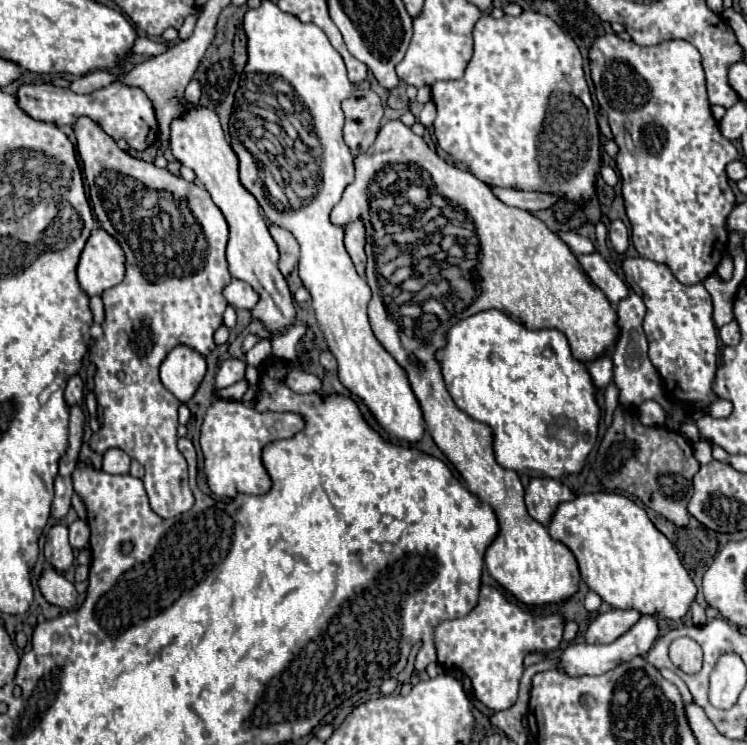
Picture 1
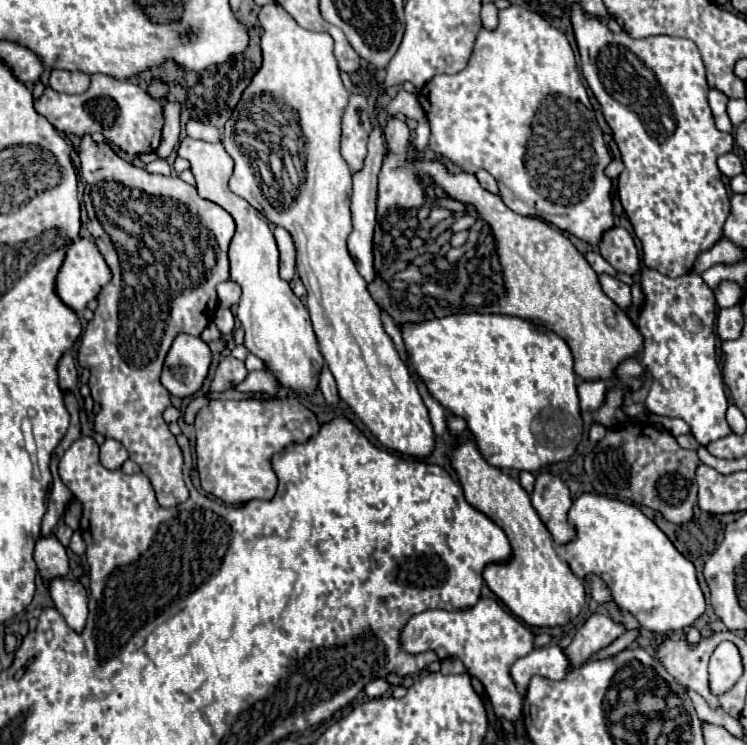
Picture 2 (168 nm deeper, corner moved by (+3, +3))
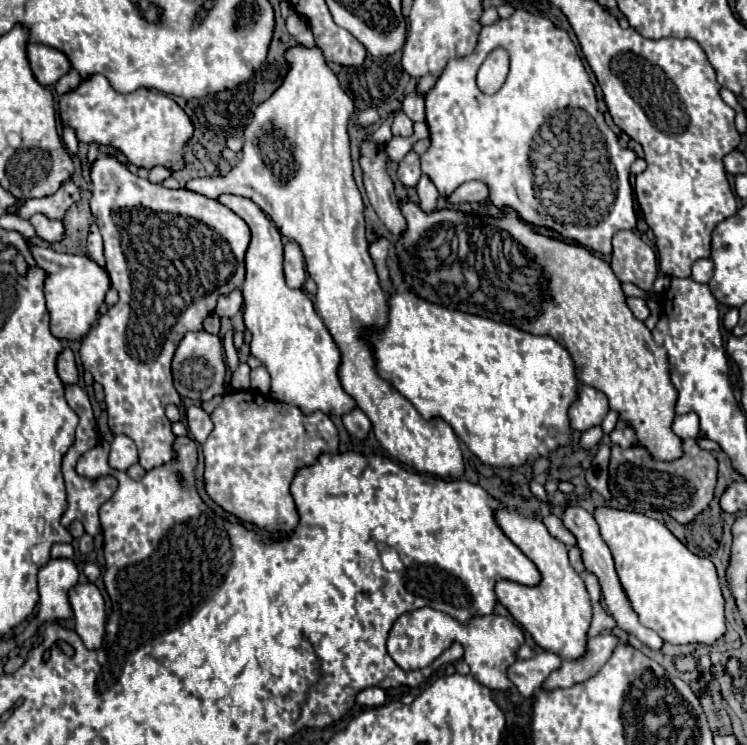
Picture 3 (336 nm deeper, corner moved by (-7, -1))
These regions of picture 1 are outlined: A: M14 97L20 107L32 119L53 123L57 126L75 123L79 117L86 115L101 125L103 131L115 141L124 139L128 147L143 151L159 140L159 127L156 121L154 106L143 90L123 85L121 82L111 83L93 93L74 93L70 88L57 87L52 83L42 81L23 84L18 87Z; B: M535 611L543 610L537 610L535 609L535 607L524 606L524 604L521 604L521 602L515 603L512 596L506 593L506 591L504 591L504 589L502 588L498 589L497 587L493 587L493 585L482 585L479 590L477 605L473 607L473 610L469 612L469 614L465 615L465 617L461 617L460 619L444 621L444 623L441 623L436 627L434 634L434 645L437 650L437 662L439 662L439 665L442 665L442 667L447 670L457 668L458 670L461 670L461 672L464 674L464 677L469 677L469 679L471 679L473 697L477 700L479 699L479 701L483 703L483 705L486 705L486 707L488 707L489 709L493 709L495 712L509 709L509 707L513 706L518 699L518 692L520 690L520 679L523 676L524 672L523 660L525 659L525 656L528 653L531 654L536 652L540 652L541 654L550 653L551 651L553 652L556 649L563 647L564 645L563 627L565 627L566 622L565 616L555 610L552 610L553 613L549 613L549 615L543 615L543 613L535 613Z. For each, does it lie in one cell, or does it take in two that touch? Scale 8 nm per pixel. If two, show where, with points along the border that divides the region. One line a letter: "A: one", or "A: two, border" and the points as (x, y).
A: one
B: one

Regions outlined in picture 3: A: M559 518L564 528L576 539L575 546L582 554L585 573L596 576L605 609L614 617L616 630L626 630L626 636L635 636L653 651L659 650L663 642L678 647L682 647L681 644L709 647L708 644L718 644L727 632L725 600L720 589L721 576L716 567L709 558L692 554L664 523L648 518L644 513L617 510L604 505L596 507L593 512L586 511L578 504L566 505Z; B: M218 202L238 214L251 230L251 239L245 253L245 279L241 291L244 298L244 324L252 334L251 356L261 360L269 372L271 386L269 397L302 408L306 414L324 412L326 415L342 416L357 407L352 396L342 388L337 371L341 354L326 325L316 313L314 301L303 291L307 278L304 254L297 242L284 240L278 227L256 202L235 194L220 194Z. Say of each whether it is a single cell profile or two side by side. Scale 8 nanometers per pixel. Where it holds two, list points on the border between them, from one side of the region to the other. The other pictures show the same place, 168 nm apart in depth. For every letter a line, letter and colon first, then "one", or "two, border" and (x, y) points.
A: two, border (592, 512), (599, 534), (611, 553), (615, 573), (630, 607), (638, 619), (663, 641)
B: two, border (284, 240), (282, 243), (284, 281), (291, 287), (302, 289)

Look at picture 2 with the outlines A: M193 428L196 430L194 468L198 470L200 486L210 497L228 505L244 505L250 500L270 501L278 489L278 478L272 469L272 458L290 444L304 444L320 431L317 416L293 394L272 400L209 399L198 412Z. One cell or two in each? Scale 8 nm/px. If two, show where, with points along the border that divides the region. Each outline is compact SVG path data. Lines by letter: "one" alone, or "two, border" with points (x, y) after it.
A: one

